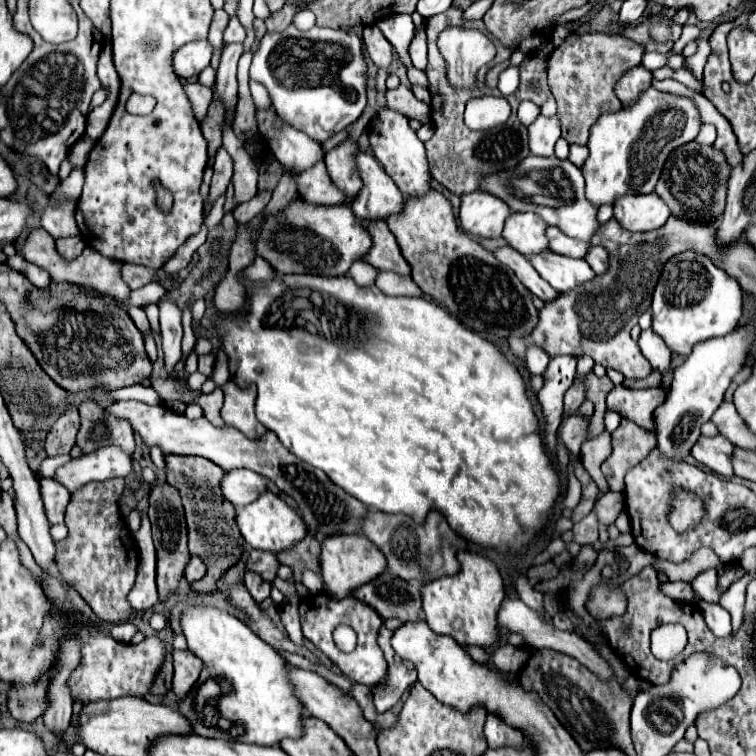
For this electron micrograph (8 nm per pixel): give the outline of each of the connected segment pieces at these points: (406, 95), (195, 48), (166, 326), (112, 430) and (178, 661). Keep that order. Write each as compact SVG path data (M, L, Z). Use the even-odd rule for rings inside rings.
M407 86L387 90L387 106L397 110L397 112L403 112L409 118L415 118L423 124L429 122L429 106L425 102L419 102Z
M197 40L179 48L173 56L173 64L181 78L191 78L209 66L211 56L213 46L209 44L209 40Z
M163 298L159 302L161 310L161 340L163 340L163 354L165 354L165 370L169 378L175 378L175 366L183 358L181 354L181 310L175 306L171 298Z
M83 400L79 404L79 414L81 430L77 434L77 446L81 446L85 452L93 452L101 446L115 444L121 446L125 452L133 454L135 434L129 420L109 414L93 400Z
M173 650L173 666L175 666L175 676L173 676L173 692L177 698L185 698L187 692L193 688L193 684L199 678L201 672L201 660L193 652L181 652Z

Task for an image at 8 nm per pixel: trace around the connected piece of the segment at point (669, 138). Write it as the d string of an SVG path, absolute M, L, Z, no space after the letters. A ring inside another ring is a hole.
M655 88L645 90L633 106L603 114L591 128L587 142L589 158L581 166L587 200L595 206L603 206L613 204L625 194L651 194L671 150L695 140L701 124L699 110L691 98Z

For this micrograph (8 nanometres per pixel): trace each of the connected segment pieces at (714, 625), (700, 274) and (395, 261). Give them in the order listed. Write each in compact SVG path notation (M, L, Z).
M703 600L697 606L699 606L701 614L705 616L705 622L707 622L709 630L715 636L719 636L719 638L729 636L729 632L731 632L731 616L729 616L729 612L725 608L721 608L719 604L703 602Z
M693 250L673 256L655 286L653 294L653 332L659 334L669 350L687 358L693 344L733 332L741 318L741 286L715 262Z
M375 222L375 224L369 224L367 230L373 238L373 246L363 260L369 262L377 270L391 270L401 276L411 276L411 266L403 258L401 248L399 248L395 236L391 234L391 230L387 228L387 224Z

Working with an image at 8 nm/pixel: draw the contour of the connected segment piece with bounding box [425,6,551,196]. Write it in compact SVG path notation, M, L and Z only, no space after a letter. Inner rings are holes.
M451 6L447 12L431 16L429 24L427 24L427 46L429 46L429 66L427 66L427 78L429 78L429 92L431 92L431 120L435 126L435 134L429 142L425 142L427 148L427 158L429 158L429 166L431 166L431 174L433 178L443 184L447 190L451 190L453 194L461 196L465 192L473 192L479 186L479 178L487 176L491 172L501 172L507 168L515 168L515 164L519 164L523 158L529 156L529 148L527 148L527 128L519 122L517 118L517 108L521 104L521 100L530 100L536 105L541 106L551 91L547 81L546 64L537 58L529 57L525 59L519 66L520 69L520 85L511 96L507 96L513 112L511 118L507 120L507 124L489 130L489 132L473 132L463 124L463 110L467 100L471 100L475 96L475 90L469 88L455 88L447 82L447 74L445 68L441 68L441 54L437 50L437 38L439 34L450 26L464 26L467 28L475 28L487 33L483 20L466 21L463 19L463 12L455 6ZM533 80L538 82L539 88L537 92L532 92L529 83Z

